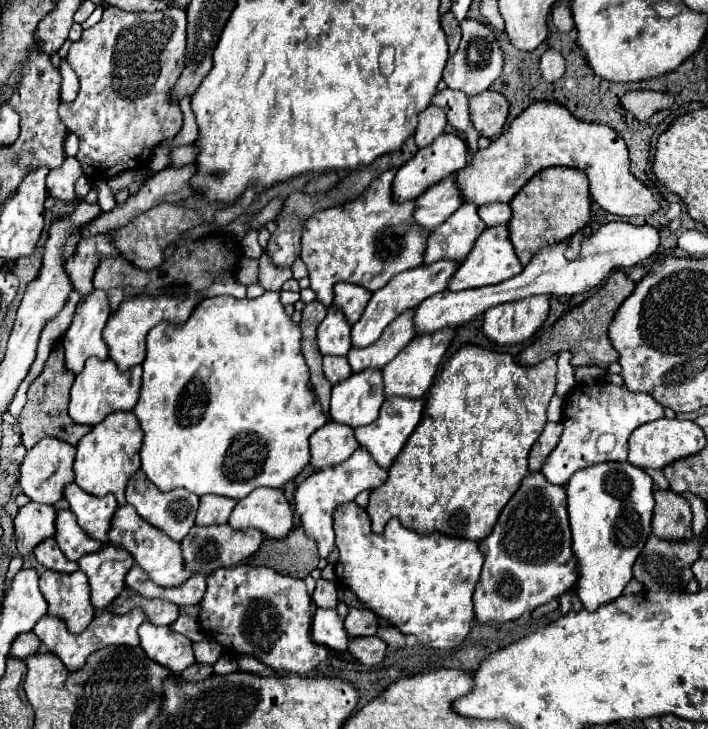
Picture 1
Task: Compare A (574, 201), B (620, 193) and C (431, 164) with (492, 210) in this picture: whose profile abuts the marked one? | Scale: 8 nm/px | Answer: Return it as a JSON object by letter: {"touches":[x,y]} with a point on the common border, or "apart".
{"A":{"touches":[510,215]},"B":{"touches":[493,202]},"C":"apart"}

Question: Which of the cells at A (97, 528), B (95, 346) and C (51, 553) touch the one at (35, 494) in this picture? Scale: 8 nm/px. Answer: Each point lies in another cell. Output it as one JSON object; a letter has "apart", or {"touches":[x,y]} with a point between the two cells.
{"A":{"touches":[64,487]},"B":"apart","C":"apart"}

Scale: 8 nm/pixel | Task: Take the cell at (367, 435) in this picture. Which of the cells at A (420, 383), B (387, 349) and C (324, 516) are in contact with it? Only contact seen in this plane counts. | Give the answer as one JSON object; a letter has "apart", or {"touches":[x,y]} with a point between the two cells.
{"A":{"touches":[404,397]},"B":"apart","C":{"touches":[373,458]}}

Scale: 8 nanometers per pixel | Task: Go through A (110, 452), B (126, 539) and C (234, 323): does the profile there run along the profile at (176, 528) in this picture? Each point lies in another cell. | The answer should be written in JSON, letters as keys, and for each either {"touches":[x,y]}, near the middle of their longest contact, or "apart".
{"A":{"touches":[127,484]},"B":{"touches":[152,524]},"C":{"touches":[169,490]}}

